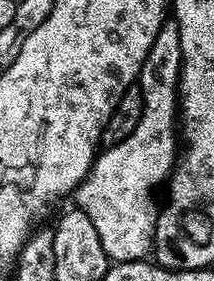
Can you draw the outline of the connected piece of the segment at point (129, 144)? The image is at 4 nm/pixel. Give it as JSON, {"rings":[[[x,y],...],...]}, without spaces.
{"rings":[[[172,17],[167,18],[165,23],[160,27],[160,31],[157,32],[156,39],[153,40],[152,47],[149,48],[149,53],[145,57],[144,63],[141,65],[141,71],[138,74],[138,79],[136,84],[141,89],[142,99],[143,99],[143,109],[142,115],[140,115],[140,121],[136,128],[126,139],[114,144],[107,146],[102,152],[95,158],[94,165],[90,169],[90,174],[85,177],[85,179],[78,185],[74,192],[74,200],[77,208],[82,209],[88,219],[91,219],[92,225],[96,228],[96,233],[100,237],[101,246],[104,247],[105,255],[107,258],[118,264],[120,262],[132,262],[143,260],[153,248],[153,239],[155,233],[155,223],[158,221],[158,214],[160,212],[159,202],[156,203],[155,191],[158,186],[162,186],[169,180],[170,174],[173,172],[174,163],[178,157],[178,112],[177,112],[177,94],[178,94],[178,79],[179,71],[182,69],[182,52],[180,51],[180,31],[178,22]]]}

